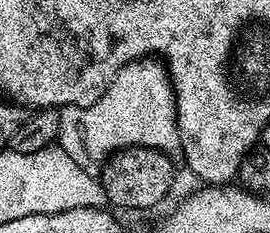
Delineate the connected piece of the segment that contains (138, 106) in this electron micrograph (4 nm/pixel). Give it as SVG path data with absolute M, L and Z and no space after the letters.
M152 57L135 59L125 67L115 68L116 75L107 80L102 97L90 105L92 121L110 125L122 115L130 115L138 123L138 142L146 147L157 147L160 151L180 151L180 130L176 120L176 92L172 90L172 76L167 66Z

